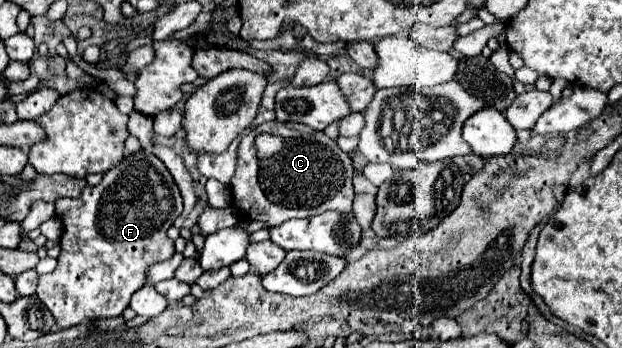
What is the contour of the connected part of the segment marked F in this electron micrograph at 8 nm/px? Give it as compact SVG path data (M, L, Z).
M149 151L127 155L117 167L109 169L103 175L101 183L95 189L83 189L77 199L67 197L55 201L55 213L63 223L63 235L59 239L61 255L53 273L39 275L37 297L51 311L57 325L61 329L69 329L83 321L119 317L127 309L131 295L143 287L145 269L153 263L173 257L175 247L173 241L167 239L167 229L175 223L181 211L181 195L171 173L163 161Z

